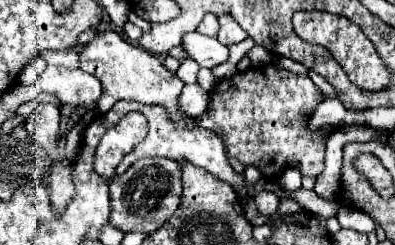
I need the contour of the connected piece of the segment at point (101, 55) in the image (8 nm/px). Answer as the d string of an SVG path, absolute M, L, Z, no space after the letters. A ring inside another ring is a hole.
M98 30L96 36L84 46L84 50L80 52L80 70L94 74L104 86L104 94L98 102L98 110L102 114L108 112L118 100L136 100L142 104L164 106L176 124L184 126L184 124L196 122L194 118L178 112L178 108L176 108L176 100L182 90L182 82L178 82L178 76L168 72L158 62L158 58L150 56L140 46L128 44L120 34L116 34L112 30Z

